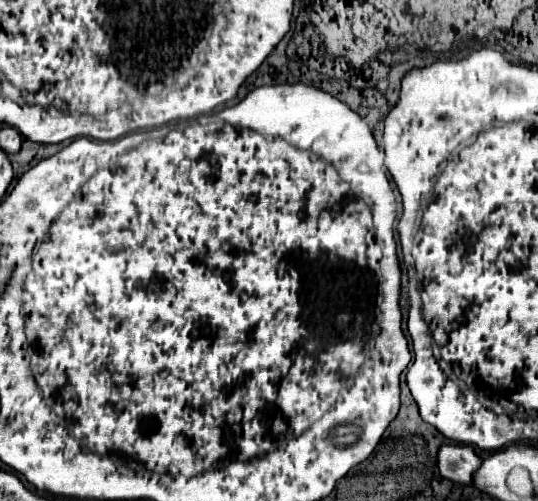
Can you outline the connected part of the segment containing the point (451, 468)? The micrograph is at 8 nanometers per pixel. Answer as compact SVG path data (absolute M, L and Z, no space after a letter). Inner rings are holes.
M443 445L437 457L441 477L459 485L473 485L473 475L481 463L471 445Z

